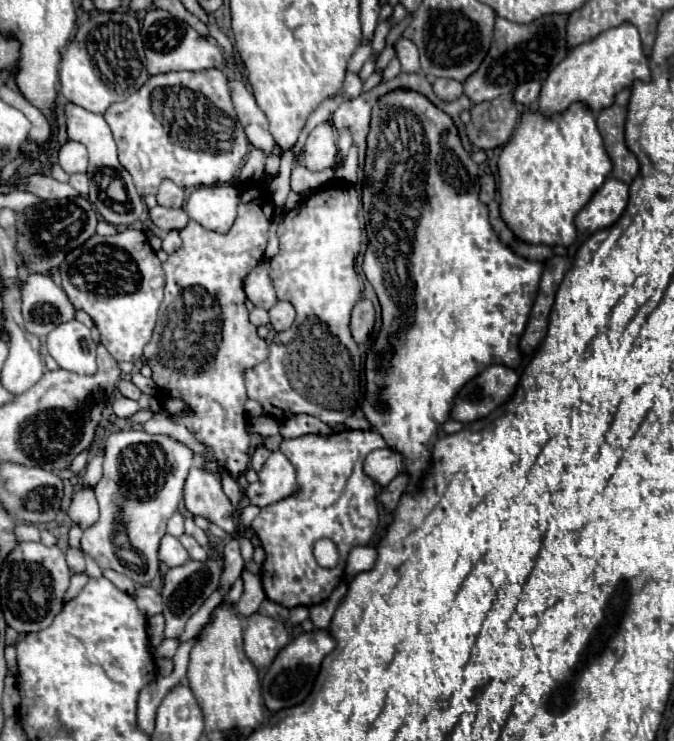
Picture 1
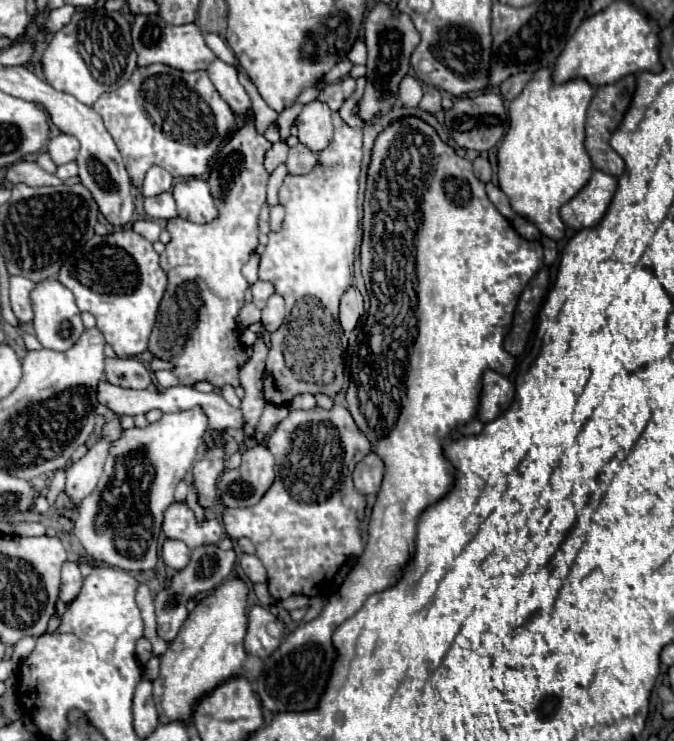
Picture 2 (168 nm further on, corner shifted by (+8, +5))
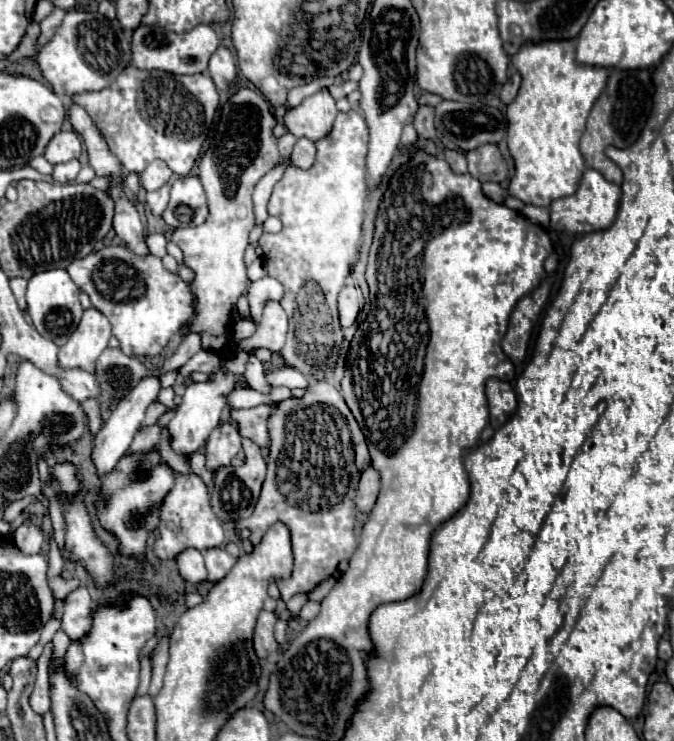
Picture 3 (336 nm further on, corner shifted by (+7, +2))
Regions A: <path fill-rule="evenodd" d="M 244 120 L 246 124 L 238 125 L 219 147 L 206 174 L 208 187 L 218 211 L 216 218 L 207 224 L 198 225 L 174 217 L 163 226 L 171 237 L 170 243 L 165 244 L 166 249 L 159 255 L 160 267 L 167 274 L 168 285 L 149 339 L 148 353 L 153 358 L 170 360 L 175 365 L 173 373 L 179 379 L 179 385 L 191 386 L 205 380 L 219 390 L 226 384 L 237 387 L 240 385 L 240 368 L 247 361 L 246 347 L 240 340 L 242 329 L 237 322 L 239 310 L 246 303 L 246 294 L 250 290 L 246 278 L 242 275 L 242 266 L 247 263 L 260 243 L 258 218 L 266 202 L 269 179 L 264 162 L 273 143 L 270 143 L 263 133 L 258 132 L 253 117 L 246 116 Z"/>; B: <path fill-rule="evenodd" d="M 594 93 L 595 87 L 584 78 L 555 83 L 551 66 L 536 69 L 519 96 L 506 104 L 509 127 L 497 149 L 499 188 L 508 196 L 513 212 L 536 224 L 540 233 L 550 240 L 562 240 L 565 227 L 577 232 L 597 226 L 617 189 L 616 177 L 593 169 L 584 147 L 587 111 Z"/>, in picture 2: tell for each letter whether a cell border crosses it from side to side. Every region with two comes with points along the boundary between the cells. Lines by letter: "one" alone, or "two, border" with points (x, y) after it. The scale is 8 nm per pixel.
A: one
B: two, border (593, 169), (587, 181), (558, 210), (561, 222), (565, 226)

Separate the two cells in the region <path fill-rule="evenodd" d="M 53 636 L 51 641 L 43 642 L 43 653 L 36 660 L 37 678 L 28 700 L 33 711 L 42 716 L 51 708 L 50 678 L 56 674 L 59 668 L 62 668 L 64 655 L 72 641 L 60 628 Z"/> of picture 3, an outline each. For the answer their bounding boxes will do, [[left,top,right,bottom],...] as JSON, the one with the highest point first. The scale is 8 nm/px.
[[48,629,71,678],[29,641,53,715]]

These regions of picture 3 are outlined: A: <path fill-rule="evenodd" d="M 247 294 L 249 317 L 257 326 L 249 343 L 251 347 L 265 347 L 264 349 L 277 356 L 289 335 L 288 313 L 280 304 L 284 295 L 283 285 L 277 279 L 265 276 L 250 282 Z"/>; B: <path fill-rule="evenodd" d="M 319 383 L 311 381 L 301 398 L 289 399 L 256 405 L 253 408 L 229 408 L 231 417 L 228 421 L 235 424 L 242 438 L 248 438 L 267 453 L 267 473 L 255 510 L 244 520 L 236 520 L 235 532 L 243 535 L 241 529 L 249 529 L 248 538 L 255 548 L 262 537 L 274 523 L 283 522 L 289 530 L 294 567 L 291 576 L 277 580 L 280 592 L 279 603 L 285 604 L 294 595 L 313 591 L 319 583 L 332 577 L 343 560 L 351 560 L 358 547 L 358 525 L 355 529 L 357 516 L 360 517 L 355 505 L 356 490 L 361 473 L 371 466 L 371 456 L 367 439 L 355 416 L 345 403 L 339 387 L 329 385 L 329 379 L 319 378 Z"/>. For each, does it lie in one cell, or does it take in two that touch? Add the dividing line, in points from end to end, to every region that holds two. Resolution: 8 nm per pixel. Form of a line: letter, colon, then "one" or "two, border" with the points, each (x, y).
A: two, border (279, 302), (271, 299), (264, 306), (258, 326)
B: two, border (278, 404), (267, 419), (269, 442), (266, 449)

